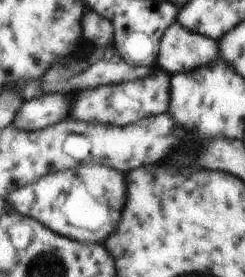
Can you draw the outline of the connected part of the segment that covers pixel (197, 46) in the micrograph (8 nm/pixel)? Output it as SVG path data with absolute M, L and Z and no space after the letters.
M172 22L162 36L158 66L170 74L176 74L194 70L196 66L206 66L218 54L219 44L215 40L188 32L178 22Z

